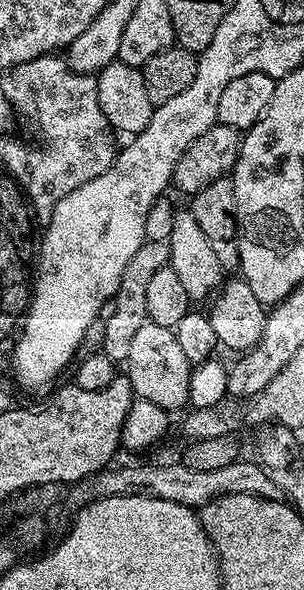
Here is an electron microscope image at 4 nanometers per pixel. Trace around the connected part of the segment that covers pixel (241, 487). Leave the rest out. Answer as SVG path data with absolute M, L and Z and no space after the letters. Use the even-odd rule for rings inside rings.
M180 460L170 463L169 466L120 466L113 472L107 489L118 494L147 494L149 498L170 500L174 504L193 508L205 506L221 494L245 494L255 498L279 499L282 493L277 479L261 466L259 461L244 461L231 462L226 464L226 468L214 468L214 472L198 472L195 468L185 466Z

